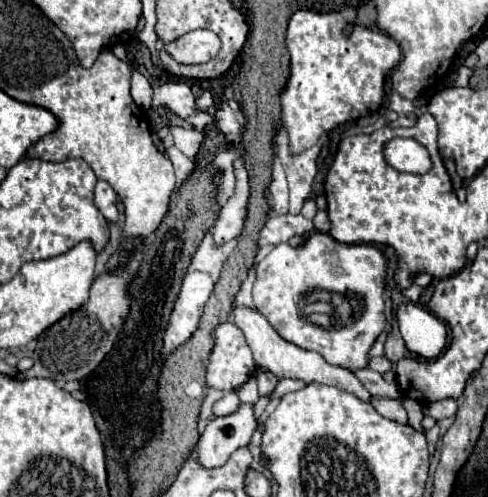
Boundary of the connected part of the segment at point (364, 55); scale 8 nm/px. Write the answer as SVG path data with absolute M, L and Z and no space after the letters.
M296 11L288 21L286 31L286 49L290 53L290 77L282 91L282 123L286 125L290 137L290 153L298 155L312 147L320 135L338 127L340 121L354 121L366 117L380 109L384 97L384 79L386 73L400 63L400 47L394 39L382 31L374 31L362 25L354 25L352 33L344 33L344 17L340 13L314 13L314 11Z

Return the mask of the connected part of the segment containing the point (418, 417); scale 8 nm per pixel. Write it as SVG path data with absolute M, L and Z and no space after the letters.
M402 397L400 399L402 401L402 405L404 405L404 409L408 411L408 417L410 417L410 425L414 425L416 429L420 429L422 431L422 425L420 425L420 421L422 421L422 409L420 409L420 403L418 401L414 401L414 399L410 399L410 397Z

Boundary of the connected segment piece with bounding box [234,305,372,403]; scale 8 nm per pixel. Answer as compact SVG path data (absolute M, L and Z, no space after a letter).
M234 305L234 323L244 331L246 335L246 341L254 353L254 361L260 365L260 367L266 367L268 371L272 371L276 377L286 377L286 379L300 379L300 381L306 381L306 383L324 383L324 385L334 385L338 389L344 389L352 395L356 395L360 401L370 401L372 395L364 389L364 385L356 379L356 375L344 367L336 367L336 365L328 365L318 353L314 351L306 351L306 349L300 349L296 347L294 343L288 343L284 341L276 331L274 327L266 321L266 317L256 311L256 309L250 309L250 307L238 307Z

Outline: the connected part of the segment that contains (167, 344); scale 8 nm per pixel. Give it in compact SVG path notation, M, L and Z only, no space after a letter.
M194 271L186 273L182 281L182 289L176 297L168 327L162 339L162 355L174 353L180 345L184 345L192 333L198 329L198 321L202 317L204 305L214 289L214 281L208 273Z

